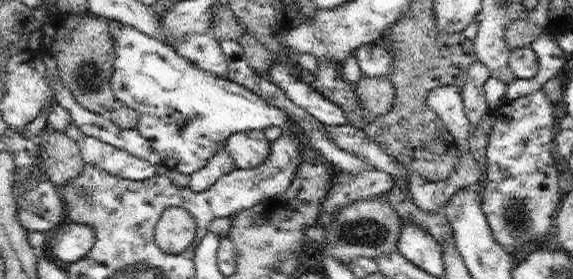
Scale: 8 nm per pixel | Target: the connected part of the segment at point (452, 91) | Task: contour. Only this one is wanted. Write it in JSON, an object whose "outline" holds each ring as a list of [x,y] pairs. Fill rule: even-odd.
{"outline":[[[439,86],[428,92],[427,105],[434,110],[445,124],[453,139],[462,145],[466,143],[471,130],[465,116],[462,90],[459,86]]]}

